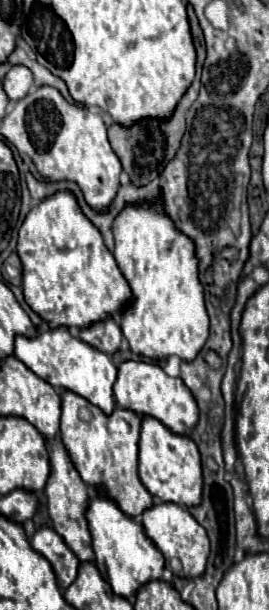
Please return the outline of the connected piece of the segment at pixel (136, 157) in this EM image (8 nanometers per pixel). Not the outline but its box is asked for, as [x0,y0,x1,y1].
[108,19,206,185]

